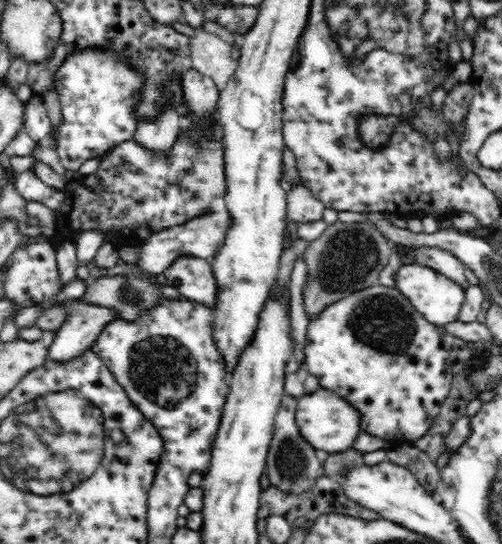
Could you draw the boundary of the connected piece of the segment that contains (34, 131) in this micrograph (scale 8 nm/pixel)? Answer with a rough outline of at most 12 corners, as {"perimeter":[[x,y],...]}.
{"perimeter":[[44,99],[25,103],[23,130],[45,142],[52,129]]}

